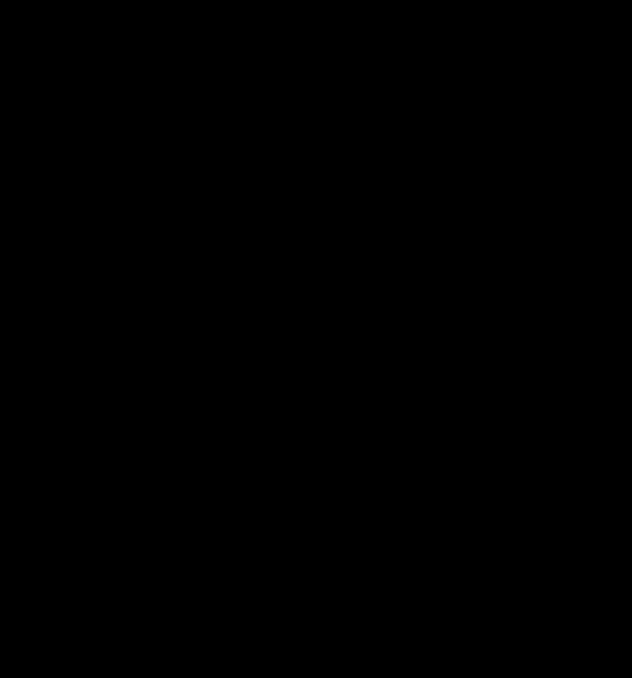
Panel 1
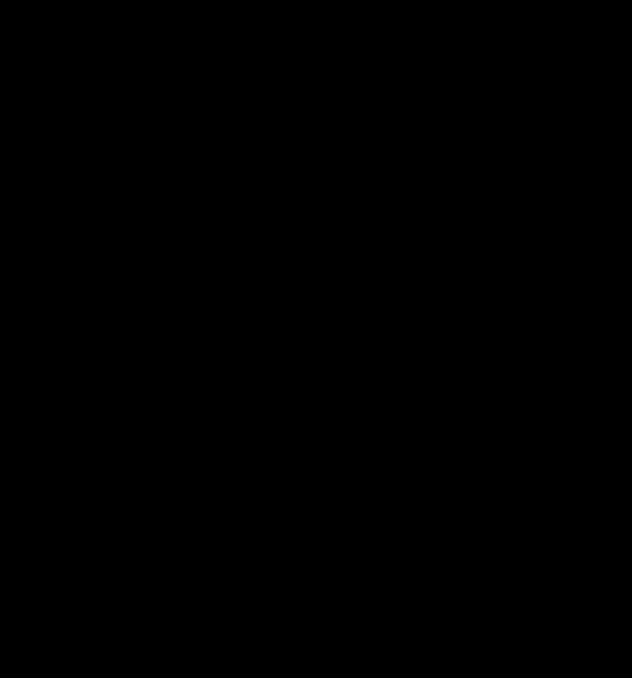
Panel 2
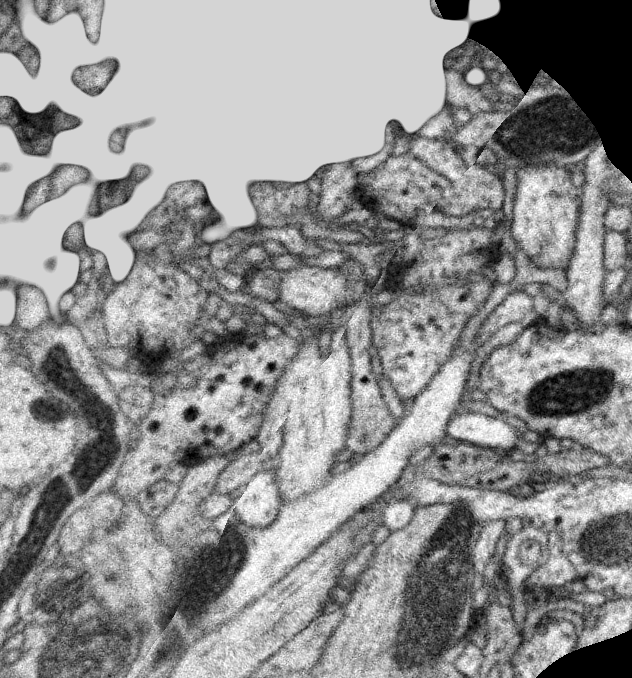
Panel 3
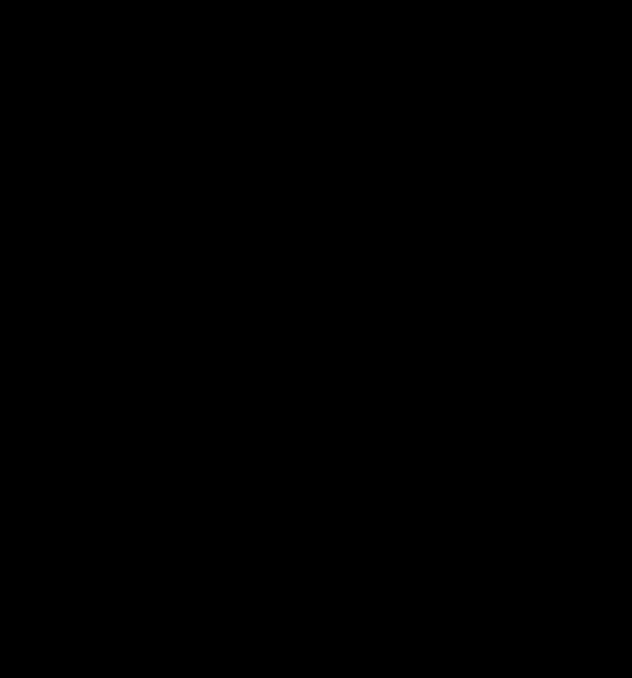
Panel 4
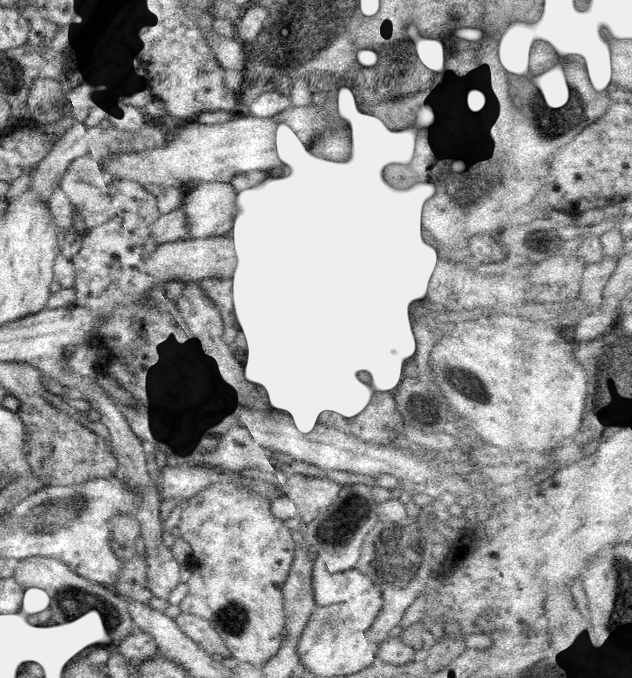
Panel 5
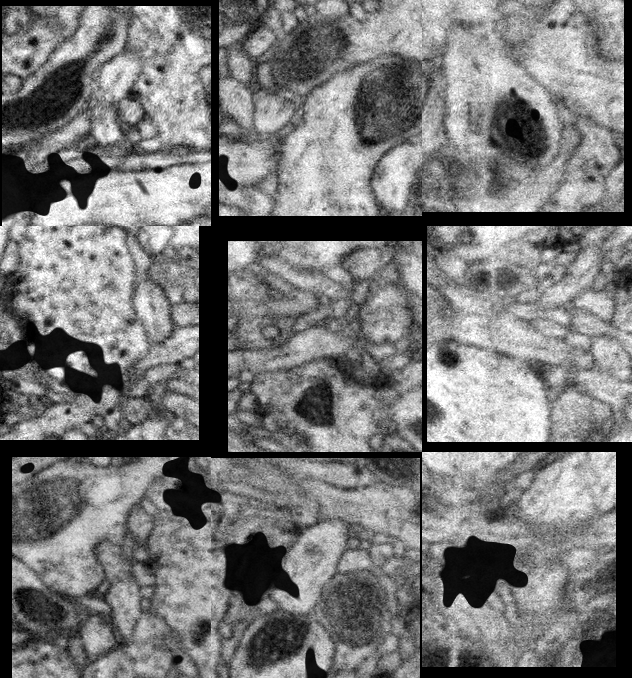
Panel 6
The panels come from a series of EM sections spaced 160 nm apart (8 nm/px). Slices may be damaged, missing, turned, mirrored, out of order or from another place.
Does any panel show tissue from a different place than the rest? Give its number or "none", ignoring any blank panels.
none

